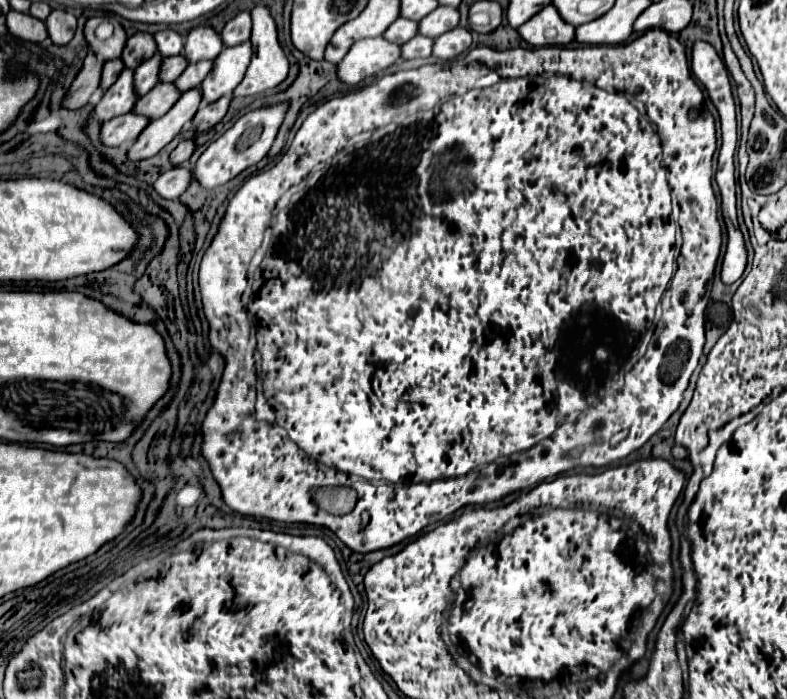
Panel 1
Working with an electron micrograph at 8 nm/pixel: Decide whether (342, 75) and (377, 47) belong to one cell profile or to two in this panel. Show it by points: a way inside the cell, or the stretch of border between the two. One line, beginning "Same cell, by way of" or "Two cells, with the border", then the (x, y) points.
Same cell, by way of (359, 60)

